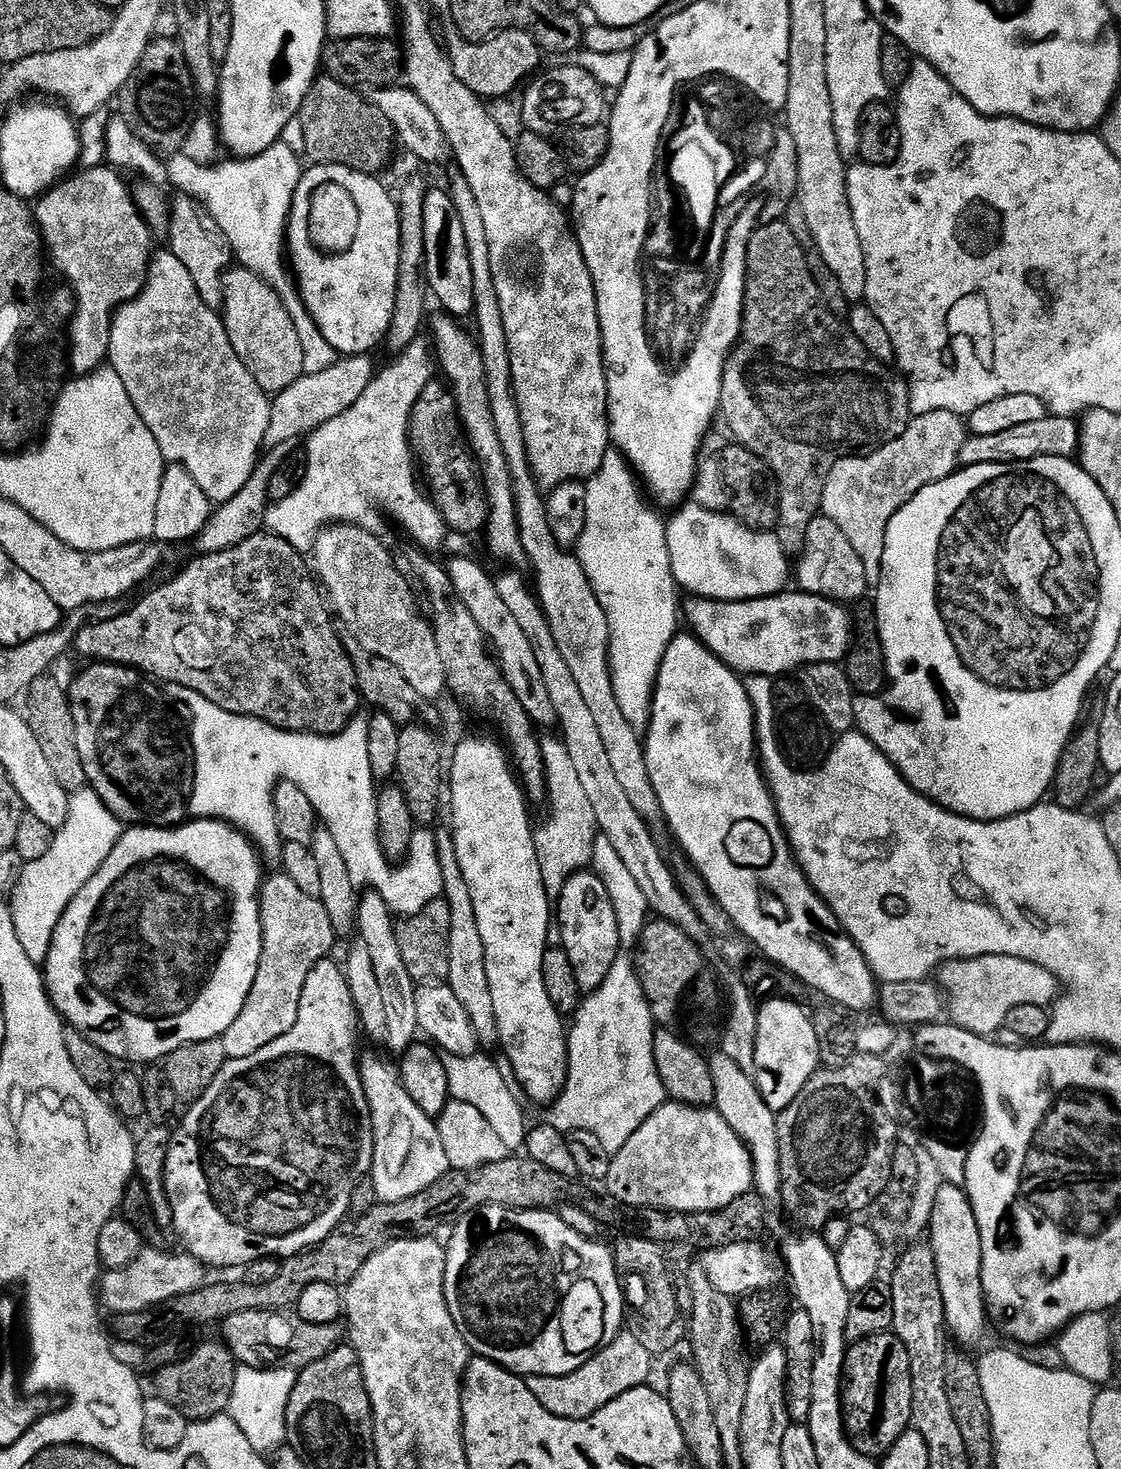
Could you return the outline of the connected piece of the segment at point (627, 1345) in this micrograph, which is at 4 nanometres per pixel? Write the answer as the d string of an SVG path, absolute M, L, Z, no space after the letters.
M621 1331L620 1335L607 1341L600 1351L589 1356L581 1368L561 1376L529 1376L528 1389L550 1414L567 1420L585 1420L594 1415L602 1406L614 1402L622 1394L635 1388L645 1387L652 1376L654 1357L638 1338L630 1331Z

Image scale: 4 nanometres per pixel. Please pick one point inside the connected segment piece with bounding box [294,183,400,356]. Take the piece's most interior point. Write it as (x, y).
(365, 304)

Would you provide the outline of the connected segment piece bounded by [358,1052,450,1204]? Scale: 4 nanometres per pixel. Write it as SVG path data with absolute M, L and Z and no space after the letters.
M368 1052L359 1057L360 1081L372 1119L374 1158L370 1181L381 1204L402 1202L414 1198L422 1190L434 1186L450 1170L446 1149L436 1129L433 1117L428 1116L411 1098L400 1080L400 1073L380 1056Z

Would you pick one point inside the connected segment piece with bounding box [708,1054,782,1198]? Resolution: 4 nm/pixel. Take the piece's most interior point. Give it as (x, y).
(735, 1095)

